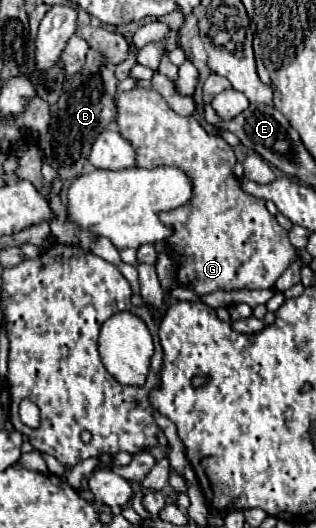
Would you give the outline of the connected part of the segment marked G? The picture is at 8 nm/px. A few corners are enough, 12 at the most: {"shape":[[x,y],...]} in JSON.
{"shape":[[154,90],[120,92],[140,168],[178,166],[194,204],[162,216],[178,282],[274,288],[288,232],[234,150]]}

